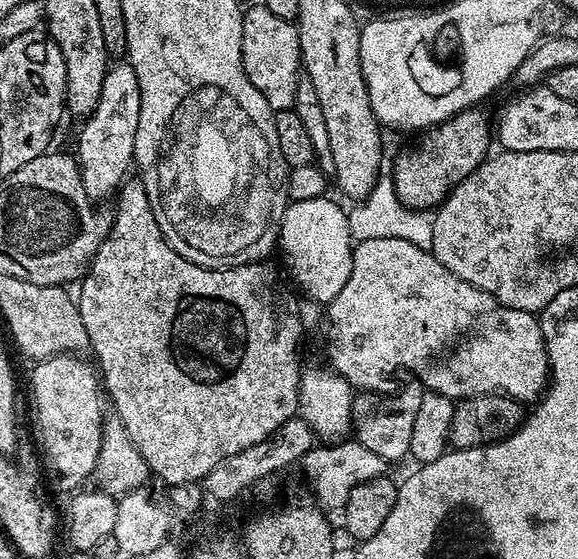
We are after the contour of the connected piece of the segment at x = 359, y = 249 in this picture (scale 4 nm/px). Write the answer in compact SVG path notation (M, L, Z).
M388 237L356 242L351 275L343 283L343 291L328 302L327 309L328 364L357 391L380 390L396 369L405 369L401 371L419 378L426 390L450 399L503 393L529 403L540 398L551 380L541 322L534 314L499 303L487 291L447 271L429 249L407 239Z

